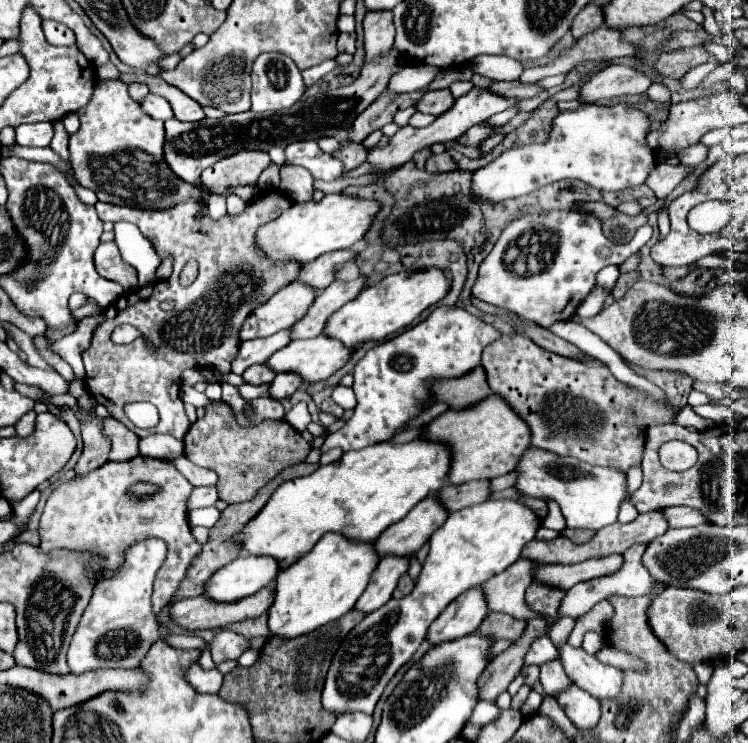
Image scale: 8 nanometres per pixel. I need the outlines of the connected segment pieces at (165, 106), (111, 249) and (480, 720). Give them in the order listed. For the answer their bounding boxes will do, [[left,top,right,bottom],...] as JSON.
[[141,94,173,120],[93,242,139,292],[467,700,499,726]]

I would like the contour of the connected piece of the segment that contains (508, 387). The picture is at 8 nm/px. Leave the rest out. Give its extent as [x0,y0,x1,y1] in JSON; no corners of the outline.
[481,334,675,472]

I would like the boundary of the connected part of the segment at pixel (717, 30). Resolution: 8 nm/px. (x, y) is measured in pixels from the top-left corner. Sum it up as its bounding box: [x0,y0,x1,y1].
[703,8,723,36]

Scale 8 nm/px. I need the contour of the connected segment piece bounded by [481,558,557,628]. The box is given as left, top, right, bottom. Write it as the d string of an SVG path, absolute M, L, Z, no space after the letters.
M519 558L505 572L501 572L501 574L493 576L491 580L487 580L485 584L481 584L485 602L487 602L489 612L503 612L503 614L515 616L519 620L543 618L547 628L551 628L557 620L535 612L525 600L525 590L533 582L533 568L535 568L535 562Z

